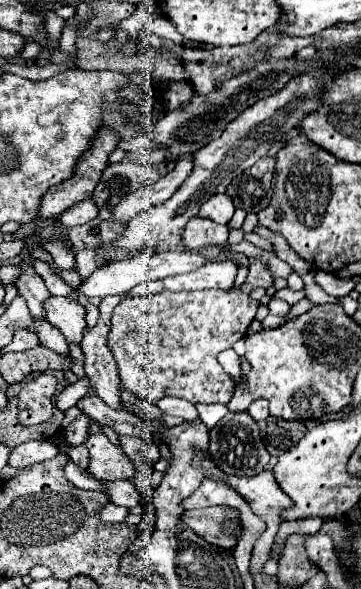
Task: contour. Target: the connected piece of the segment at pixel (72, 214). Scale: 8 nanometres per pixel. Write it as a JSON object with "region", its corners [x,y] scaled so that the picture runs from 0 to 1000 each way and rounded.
{"region":[[[238,338],[227,345],[211,345],[205,351],[183,355],[172,365],[166,365],[166,382],[194,389],[194,385],[216,385],[216,382],[233,382],[244,375],[255,375],[271,362],[271,351],[255,345],[255,338]]]}

